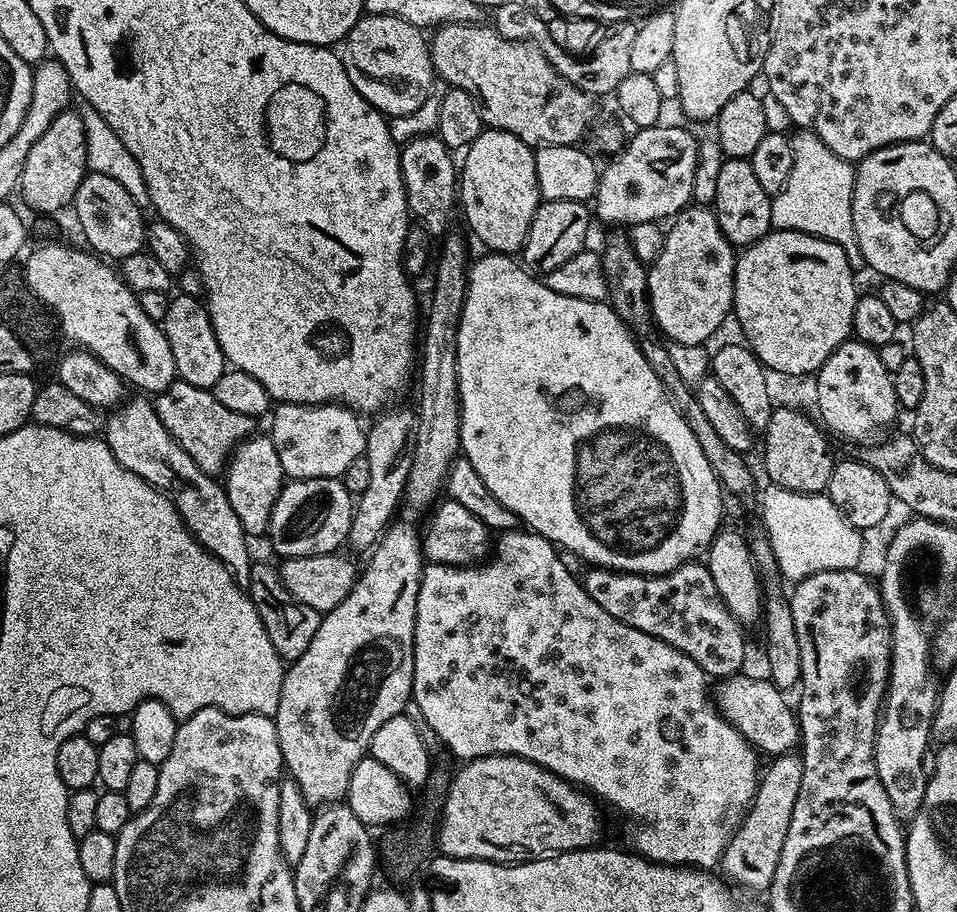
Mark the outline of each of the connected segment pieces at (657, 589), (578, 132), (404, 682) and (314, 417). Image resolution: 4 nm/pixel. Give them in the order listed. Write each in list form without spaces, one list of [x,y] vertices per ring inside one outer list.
[[[689,562],[661,576],[639,576],[633,572],[618,572],[614,568],[599,566],[592,566],[587,570],[589,572],[582,576],[586,594],[590,594],[590,598],[594,598],[594,602],[598,602],[602,610],[606,610],[606,614],[618,618],[618,622],[626,622],[626,626],[642,630],[642,634],[656,636],[662,642],[682,650],[682,654],[698,662],[698,666],[709,678],[734,676],[741,671],[745,629],[732,617],[730,610],[726,610],[722,598],[716,592],[714,578],[710,578],[707,563]]]
[[[442,24],[432,34],[430,51],[433,73],[439,79],[441,76],[445,85],[461,88],[470,94],[470,98],[476,100],[483,123],[487,127],[514,134],[514,138],[533,146],[579,145],[580,139],[589,135],[594,124],[592,119],[596,116],[597,101],[584,89],[564,79],[537,44],[530,40],[511,40],[497,32],[495,27],[484,24]]]
[[[397,519],[388,525],[388,531],[381,535],[376,541],[375,548],[371,549],[367,557],[368,565],[362,568],[356,579],[356,585],[352,587],[352,592],[341,604],[334,606],[334,610],[323,613],[318,634],[314,634],[314,642],[306,646],[306,654],[302,654],[297,660],[291,661],[287,665],[282,682],[282,690],[278,698],[278,710],[275,714],[276,733],[278,742],[282,750],[284,768],[287,775],[302,790],[306,802],[313,806],[327,806],[343,801],[348,795],[350,786],[350,774],[358,762],[369,755],[368,747],[374,738],[374,730],[382,726],[382,722],[390,722],[390,718],[401,715],[408,700],[412,699],[412,679],[414,678],[414,630],[416,629],[416,607],[418,606],[418,586],[424,573],[426,563],[423,552],[420,551],[420,541],[422,539],[418,528],[415,528],[408,520]]]
[[[280,402],[271,409],[271,416],[270,435],[274,442],[274,450],[278,450],[278,459],[282,461],[282,470],[288,480],[340,478],[352,465],[354,458],[364,455],[365,425],[360,425],[361,417],[357,413],[342,404],[285,404]]]

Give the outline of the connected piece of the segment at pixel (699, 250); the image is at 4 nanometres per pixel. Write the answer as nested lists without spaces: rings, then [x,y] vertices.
[[[711,207],[681,208],[667,225],[664,244],[656,260],[648,268],[648,303],[655,327],[660,327],[669,336],[667,339],[673,345],[685,344],[688,348],[696,348],[699,344],[706,343],[723,326],[727,316],[729,319],[734,308],[732,299],[737,255],[737,249],[727,240],[726,235],[722,234],[722,226],[718,226],[716,213]]]

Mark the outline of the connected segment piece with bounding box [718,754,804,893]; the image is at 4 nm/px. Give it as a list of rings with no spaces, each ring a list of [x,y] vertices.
[[[796,754],[775,757],[769,764],[772,765],[763,769],[756,785],[756,795],[728,840],[718,865],[725,881],[760,893],[772,885],[774,870],[778,870],[778,862],[782,858],[782,842],[786,842],[786,830],[790,830],[794,802],[798,802],[798,790],[802,790],[804,769],[803,759]]]

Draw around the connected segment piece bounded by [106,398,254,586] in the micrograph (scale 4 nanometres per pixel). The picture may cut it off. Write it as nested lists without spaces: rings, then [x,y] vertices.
[[[148,398],[140,399],[144,400],[125,399],[111,413],[113,416],[109,420],[107,417],[106,443],[109,450],[114,458],[118,458],[118,462],[122,462],[122,466],[126,466],[126,470],[168,493],[192,537],[228,567],[237,584],[247,585],[254,557],[248,553],[249,537],[244,535],[242,522],[238,522],[238,514],[234,514],[234,506],[230,506],[223,483],[217,477],[204,473],[198,462],[194,462],[194,458],[190,458],[190,454],[186,454],[186,450],[174,442],[158,418],[155,403]]]

